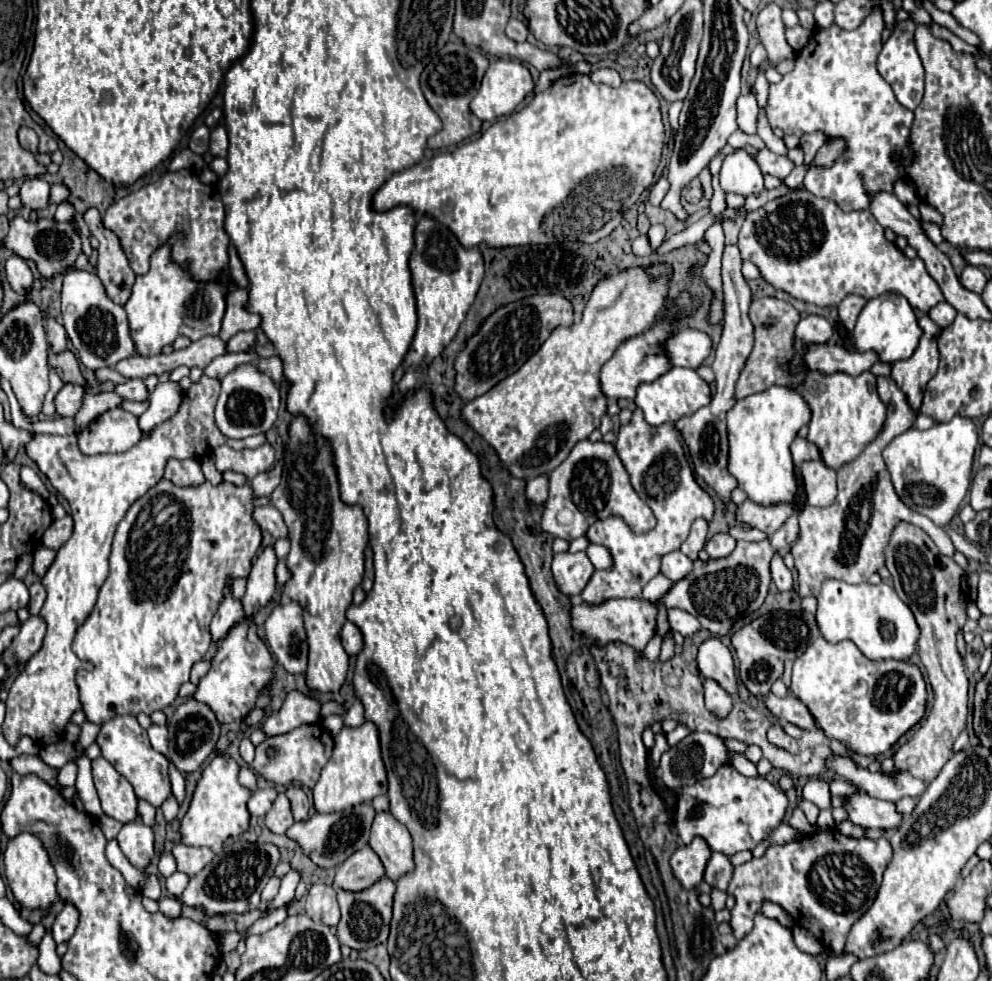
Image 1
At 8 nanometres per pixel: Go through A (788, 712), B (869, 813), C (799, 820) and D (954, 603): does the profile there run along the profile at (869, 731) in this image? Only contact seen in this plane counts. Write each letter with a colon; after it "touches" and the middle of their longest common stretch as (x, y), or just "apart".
A: touches (807, 709)
B: apart
C: apart
D: touches (924, 715)

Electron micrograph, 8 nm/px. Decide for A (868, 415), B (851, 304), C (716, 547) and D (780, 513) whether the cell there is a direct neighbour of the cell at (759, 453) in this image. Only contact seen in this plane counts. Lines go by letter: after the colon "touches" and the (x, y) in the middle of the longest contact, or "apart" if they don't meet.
A: touches (807, 405)
B: apart
C: apart
D: touches (768, 505)

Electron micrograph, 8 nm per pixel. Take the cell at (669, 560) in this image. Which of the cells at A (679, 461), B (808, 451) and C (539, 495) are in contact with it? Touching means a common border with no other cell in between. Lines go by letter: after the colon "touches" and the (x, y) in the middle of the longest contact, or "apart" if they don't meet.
A: touches (664, 555)
B: apart
C: apart

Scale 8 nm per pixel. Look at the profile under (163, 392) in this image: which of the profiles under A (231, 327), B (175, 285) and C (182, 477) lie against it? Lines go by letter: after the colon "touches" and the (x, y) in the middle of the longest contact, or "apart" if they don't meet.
A: apart
B: apart
C: apart

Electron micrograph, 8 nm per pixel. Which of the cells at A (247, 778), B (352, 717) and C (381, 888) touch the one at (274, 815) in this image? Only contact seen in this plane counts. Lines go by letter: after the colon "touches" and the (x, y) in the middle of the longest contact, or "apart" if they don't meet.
A: apart
B: apart
C: apart

